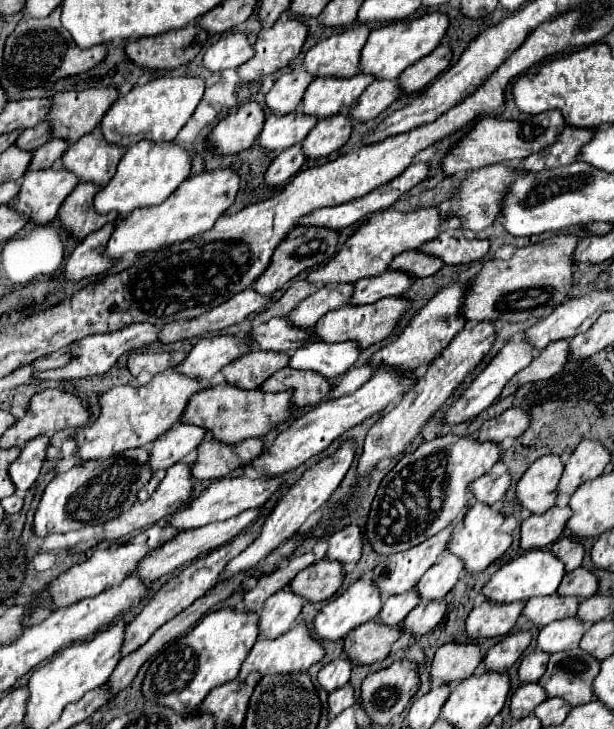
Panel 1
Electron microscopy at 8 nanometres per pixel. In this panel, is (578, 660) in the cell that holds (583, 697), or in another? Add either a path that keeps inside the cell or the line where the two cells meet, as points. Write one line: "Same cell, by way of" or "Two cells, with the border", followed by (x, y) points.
Same cell, by way of (576, 679)

